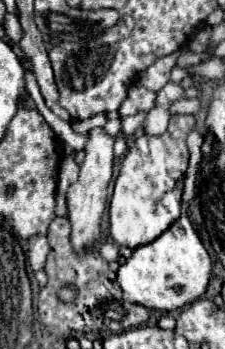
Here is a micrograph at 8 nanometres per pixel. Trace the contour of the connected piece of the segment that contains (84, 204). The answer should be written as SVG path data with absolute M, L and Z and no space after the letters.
M92 128L88 132L86 142L86 158L80 166L80 178L66 192L68 196L68 220L72 224L72 246L82 252L84 246L94 244L100 238L100 218L106 206L106 188L112 180L112 164L114 164L114 138L104 132L104 128Z

